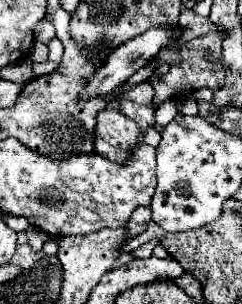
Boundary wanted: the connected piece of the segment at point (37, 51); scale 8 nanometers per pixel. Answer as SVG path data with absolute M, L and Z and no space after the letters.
M33 44L33 48L31 48L31 54L29 54L29 58L31 60L35 60L35 62L47 62L47 56L49 56L49 48L47 48L47 44Z

